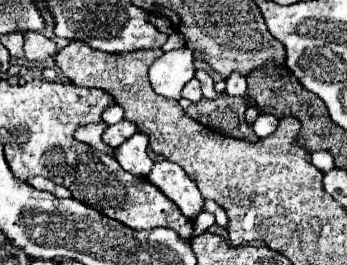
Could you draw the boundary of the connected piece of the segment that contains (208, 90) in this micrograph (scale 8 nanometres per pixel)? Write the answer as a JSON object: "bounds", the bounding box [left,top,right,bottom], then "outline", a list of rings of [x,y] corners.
{"bounds":[194,70,218,98],"outline":[[[196,70],[196,74],[194,74],[194,78],[196,80],[200,80],[200,84],[202,84],[202,94],[204,94],[204,98],[216,98],[218,96],[218,92],[214,90],[214,80],[204,72],[204,70]]]}

